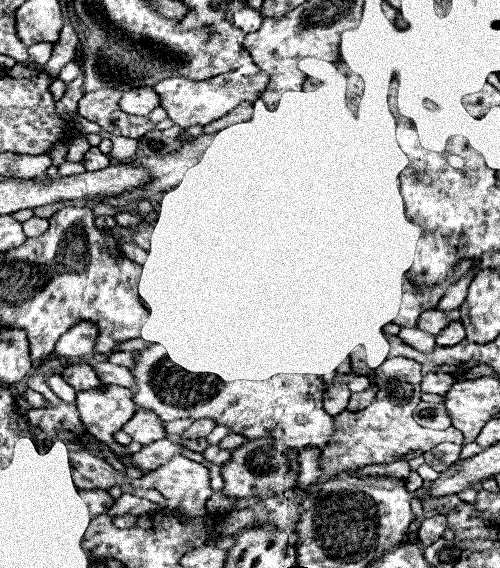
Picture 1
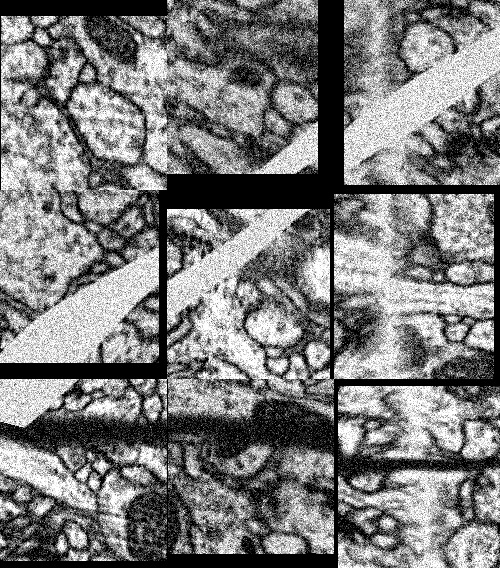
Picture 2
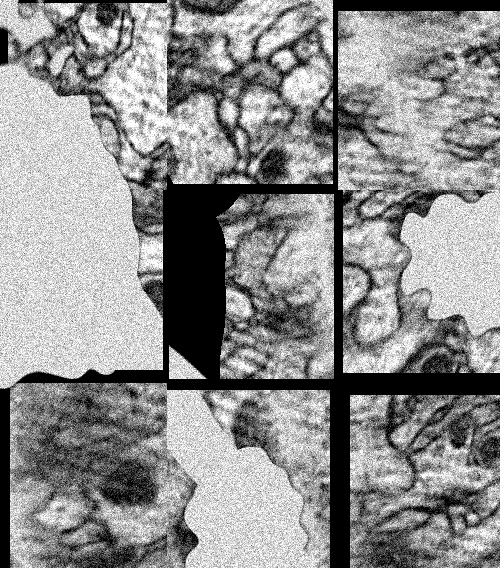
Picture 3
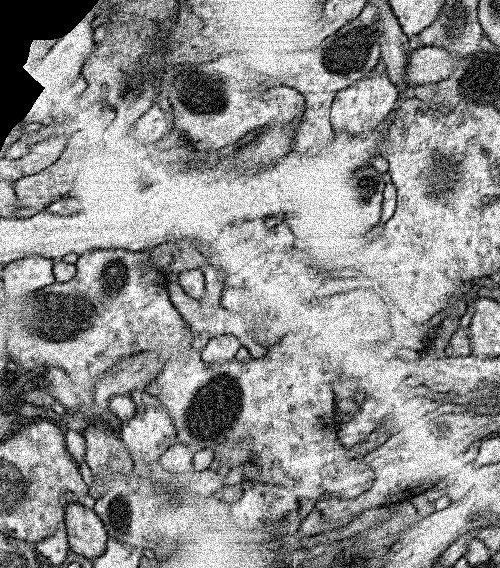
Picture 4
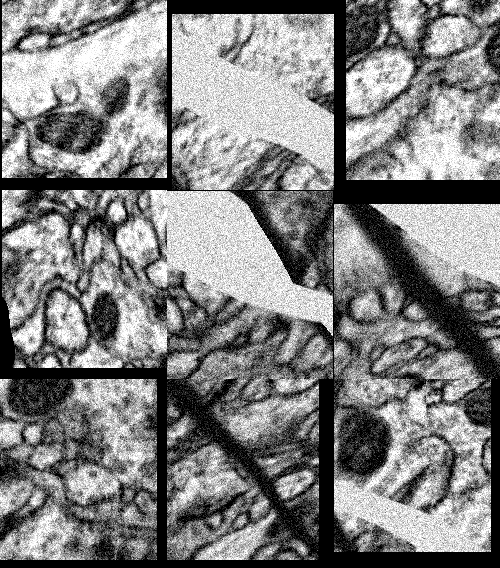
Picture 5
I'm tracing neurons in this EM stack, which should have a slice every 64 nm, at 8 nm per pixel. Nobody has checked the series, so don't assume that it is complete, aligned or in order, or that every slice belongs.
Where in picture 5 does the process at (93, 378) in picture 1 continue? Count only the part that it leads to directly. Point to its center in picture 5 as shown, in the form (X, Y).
(117, 210)

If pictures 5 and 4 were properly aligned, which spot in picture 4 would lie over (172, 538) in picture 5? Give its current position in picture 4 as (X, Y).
(373, 527)

